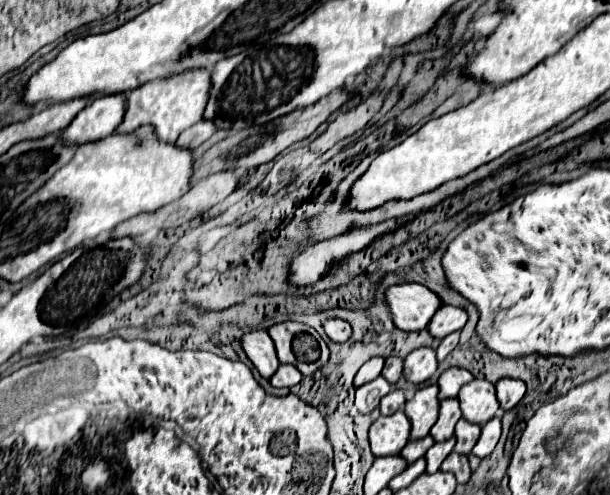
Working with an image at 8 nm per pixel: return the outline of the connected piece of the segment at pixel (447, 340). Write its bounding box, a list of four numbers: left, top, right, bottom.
[436,331,460,361]

